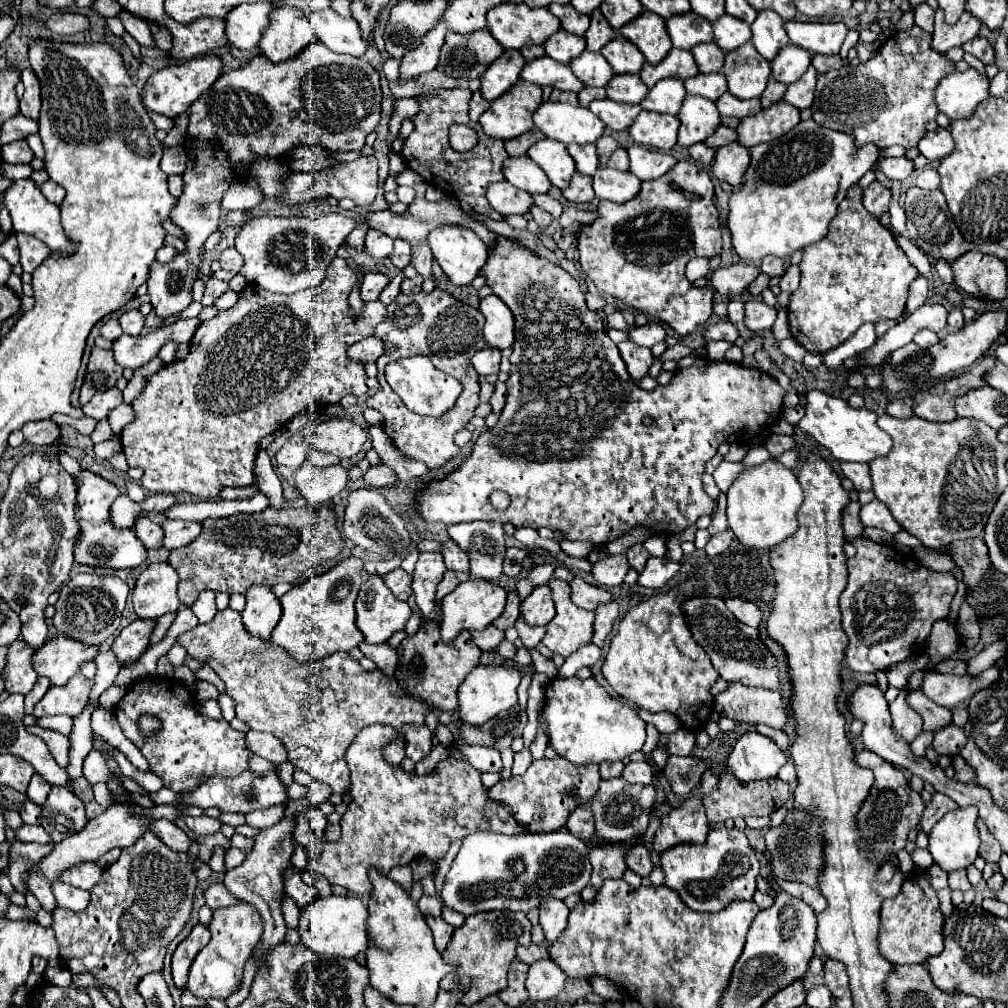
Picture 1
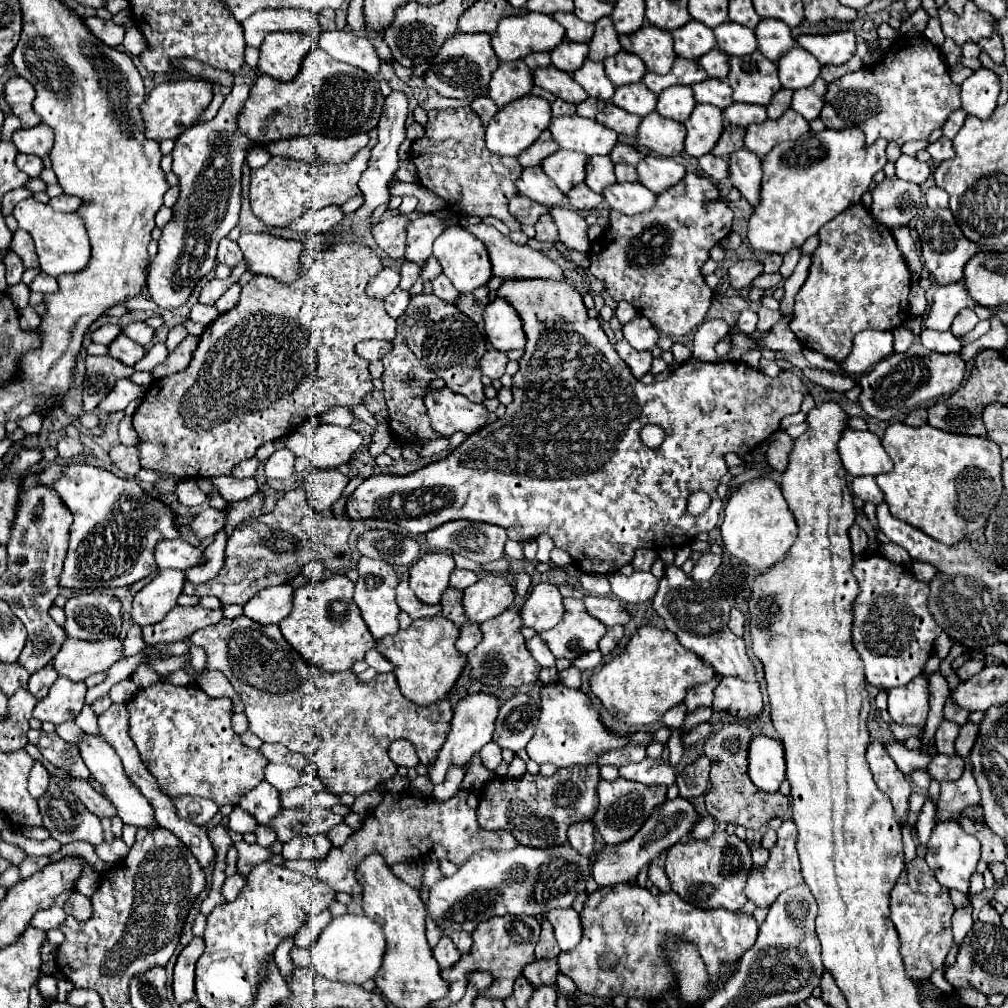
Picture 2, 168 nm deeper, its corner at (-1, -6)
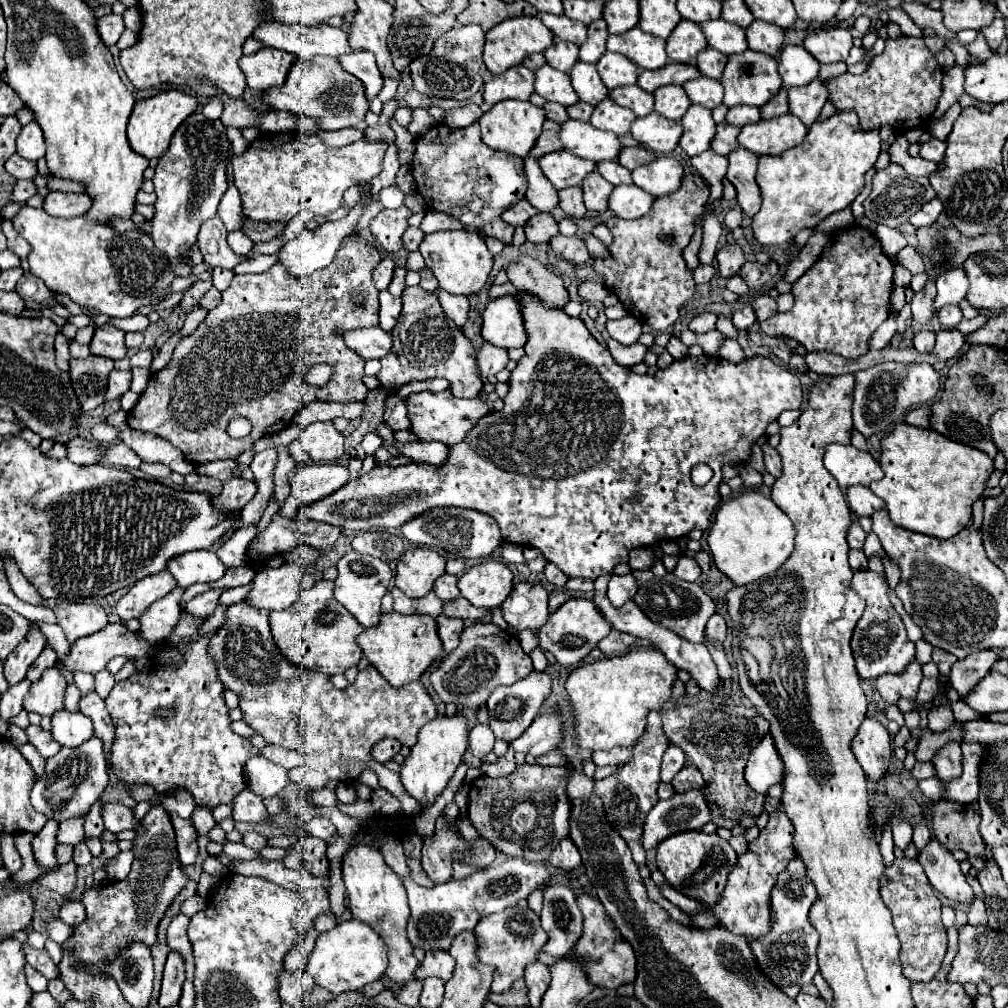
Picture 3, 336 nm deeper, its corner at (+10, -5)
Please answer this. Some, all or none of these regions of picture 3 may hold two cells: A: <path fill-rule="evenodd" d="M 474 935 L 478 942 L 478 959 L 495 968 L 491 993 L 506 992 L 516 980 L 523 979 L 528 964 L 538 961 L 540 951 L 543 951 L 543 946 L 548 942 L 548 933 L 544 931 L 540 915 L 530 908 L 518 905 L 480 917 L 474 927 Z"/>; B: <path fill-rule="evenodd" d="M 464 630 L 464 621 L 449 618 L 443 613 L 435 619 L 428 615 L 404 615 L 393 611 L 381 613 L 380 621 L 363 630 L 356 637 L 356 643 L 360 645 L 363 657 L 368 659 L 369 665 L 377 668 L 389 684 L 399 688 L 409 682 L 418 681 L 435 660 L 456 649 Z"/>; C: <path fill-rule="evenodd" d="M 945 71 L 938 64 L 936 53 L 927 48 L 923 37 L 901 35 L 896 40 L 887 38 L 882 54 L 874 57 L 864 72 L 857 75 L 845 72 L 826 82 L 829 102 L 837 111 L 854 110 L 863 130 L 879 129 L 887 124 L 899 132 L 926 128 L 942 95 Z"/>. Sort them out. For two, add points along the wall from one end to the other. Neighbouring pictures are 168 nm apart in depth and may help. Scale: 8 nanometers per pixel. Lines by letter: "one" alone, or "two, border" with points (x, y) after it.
A: one
B: two, border (436, 619), (437, 635), (443, 653)
C: one

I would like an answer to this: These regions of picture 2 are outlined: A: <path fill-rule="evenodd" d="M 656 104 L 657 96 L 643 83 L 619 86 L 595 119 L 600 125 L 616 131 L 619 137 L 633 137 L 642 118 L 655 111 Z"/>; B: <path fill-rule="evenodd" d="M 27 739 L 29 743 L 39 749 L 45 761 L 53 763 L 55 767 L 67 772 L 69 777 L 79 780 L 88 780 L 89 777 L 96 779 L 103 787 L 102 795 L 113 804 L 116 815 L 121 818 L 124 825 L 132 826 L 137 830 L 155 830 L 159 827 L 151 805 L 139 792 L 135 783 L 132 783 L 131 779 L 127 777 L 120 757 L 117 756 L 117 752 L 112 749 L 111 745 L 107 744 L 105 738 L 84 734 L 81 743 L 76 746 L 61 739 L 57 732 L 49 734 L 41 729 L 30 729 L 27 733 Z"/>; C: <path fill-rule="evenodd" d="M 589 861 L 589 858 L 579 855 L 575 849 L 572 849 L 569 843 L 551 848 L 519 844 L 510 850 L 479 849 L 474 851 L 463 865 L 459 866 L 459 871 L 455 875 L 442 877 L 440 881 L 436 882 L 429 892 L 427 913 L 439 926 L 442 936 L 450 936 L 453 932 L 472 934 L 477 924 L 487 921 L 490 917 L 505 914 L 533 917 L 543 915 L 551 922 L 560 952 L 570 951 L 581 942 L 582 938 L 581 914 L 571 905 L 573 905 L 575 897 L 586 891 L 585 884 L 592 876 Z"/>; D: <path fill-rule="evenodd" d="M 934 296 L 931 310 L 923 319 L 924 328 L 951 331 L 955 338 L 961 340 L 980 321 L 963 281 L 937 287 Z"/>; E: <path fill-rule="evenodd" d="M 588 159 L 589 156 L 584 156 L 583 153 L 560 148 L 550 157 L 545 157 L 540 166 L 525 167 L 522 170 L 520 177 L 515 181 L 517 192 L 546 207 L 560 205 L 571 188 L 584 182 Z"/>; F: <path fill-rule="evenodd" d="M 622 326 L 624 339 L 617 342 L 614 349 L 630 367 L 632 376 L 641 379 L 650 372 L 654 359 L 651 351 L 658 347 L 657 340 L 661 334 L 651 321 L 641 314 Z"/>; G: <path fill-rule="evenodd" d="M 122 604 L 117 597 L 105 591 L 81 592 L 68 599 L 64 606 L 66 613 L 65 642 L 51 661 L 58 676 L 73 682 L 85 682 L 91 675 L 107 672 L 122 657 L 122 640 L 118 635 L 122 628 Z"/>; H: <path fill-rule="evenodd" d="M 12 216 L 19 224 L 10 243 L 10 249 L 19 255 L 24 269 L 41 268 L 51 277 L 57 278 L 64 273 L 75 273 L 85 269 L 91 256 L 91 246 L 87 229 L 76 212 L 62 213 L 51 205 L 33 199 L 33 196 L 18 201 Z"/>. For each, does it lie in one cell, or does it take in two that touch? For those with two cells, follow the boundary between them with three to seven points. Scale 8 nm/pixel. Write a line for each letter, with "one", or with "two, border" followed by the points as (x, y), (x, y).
A: two, border (609, 102), (613, 102), (641, 118)
B: two, border (79, 746), (80, 756), (91, 776)
C: two, border (571, 908), (552, 908), (545, 916)
D: two, border (972, 307), (963, 308), (954, 317), (949, 327), (950, 330)
E: two, border (540, 166), (552, 181), (564, 195)
F: two, border (624, 339), (637, 350), (650, 351)
G: two, border (68, 638), (92, 641), (117, 638)
H: two, border (19, 228), (22, 228), (31, 237), (40, 265)

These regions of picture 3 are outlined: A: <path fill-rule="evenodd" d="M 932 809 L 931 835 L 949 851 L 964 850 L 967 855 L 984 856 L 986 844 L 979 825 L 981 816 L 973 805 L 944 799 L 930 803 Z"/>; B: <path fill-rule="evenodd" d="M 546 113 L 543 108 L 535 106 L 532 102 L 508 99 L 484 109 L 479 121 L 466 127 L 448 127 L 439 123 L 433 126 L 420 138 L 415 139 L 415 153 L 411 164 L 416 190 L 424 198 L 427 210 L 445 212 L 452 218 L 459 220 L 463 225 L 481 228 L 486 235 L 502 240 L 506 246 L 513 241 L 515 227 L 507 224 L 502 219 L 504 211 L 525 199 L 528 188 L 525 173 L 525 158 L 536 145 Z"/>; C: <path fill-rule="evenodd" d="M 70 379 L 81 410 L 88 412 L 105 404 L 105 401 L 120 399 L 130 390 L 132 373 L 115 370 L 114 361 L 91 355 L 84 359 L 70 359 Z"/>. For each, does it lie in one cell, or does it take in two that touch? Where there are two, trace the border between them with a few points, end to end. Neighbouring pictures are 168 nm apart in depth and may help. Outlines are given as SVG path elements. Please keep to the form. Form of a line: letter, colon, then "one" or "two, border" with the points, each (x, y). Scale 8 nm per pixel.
A: one
B: two, border (479, 121), (481, 139), (488, 146), (513, 153), (524, 159)
C: two, border (113, 368), (108, 374), (105, 400)

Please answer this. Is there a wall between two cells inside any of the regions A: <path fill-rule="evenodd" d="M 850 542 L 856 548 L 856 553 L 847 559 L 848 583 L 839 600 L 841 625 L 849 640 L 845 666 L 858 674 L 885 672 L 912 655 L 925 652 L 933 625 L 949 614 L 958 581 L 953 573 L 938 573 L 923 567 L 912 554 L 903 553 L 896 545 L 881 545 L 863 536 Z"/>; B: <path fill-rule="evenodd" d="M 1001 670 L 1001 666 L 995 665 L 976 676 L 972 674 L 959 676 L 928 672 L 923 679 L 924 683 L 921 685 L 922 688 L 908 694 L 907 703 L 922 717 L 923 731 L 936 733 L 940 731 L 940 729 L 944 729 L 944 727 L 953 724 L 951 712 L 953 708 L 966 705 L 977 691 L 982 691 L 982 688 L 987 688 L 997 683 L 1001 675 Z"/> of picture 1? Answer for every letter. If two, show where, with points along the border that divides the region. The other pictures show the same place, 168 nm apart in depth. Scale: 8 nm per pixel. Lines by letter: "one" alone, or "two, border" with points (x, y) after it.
A: one
B: two, border (921, 689), (927, 697), (951, 709)

